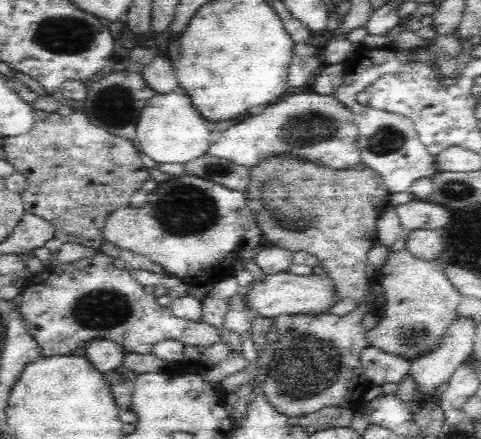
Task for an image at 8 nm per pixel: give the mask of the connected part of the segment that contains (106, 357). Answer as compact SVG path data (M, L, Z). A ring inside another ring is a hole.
M93 338L85 346L85 357L99 372L110 374L122 368L125 348L112 340Z

